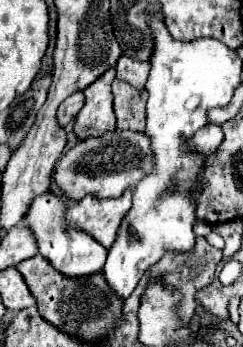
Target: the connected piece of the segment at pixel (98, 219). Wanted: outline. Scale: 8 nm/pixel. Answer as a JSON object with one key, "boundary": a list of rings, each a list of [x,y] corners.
{"boundary":[[[124,190],[124,196],[110,198],[110,200],[88,196],[82,198],[76,206],[68,206],[66,220],[72,226],[90,234],[104,248],[110,248],[122,218],[130,210],[130,202],[132,202],[130,190]]]}

